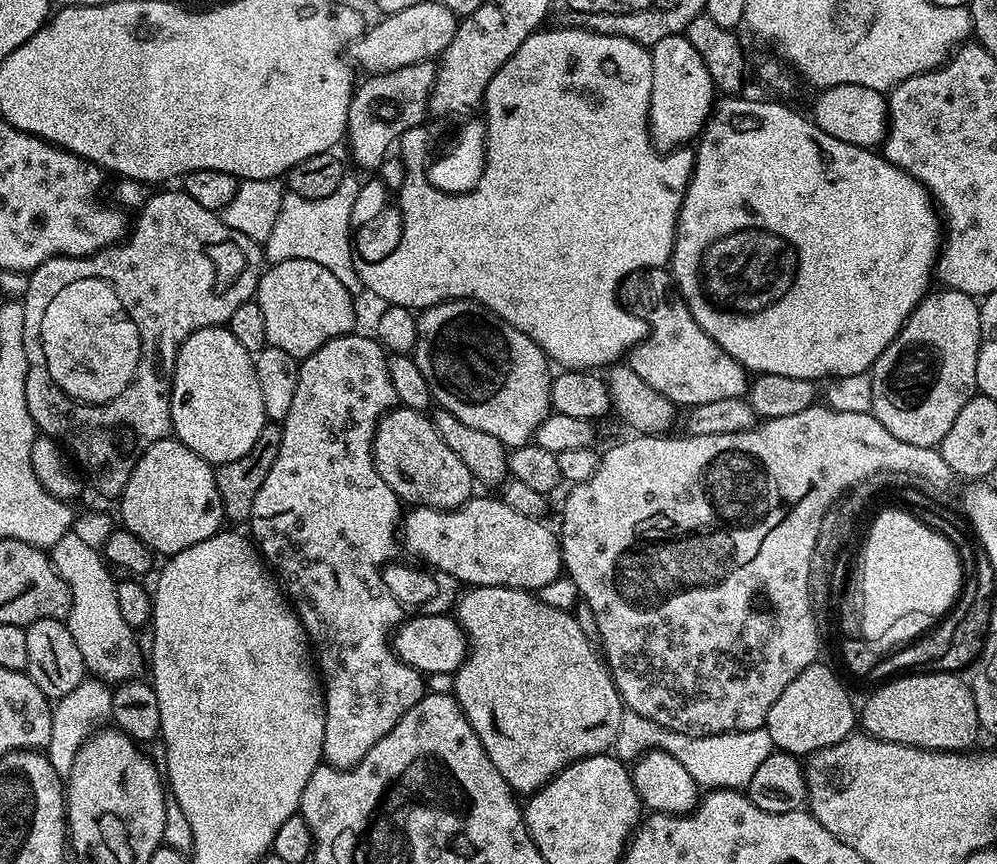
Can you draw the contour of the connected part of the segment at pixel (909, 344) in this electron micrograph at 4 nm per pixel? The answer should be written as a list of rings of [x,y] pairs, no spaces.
[[[939,291],[925,295],[916,305],[894,342],[886,346],[870,369],[874,386],[872,415],[882,422],[882,426],[886,426],[886,430],[890,430],[890,434],[894,434],[894,438],[927,448],[939,445],[946,430],[954,426],[958,410],[962,410],[962,406],[966,406],[968,399],[976,392],[976,362],[980,349],[979,303],[964,292]]]

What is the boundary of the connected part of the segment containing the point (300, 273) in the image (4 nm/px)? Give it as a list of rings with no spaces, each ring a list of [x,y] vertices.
[[[294,258],[293,260],[278,262],[277,264],[265,267],[263,271],[261,271],[260,284],[256,287],[254,299],[257,306],[262,310],[262,318],[266,318],[266,338],[268,339],[268,344],[278,350],[286,350],[286,354],[297,358],[314,354],[314,350],[318,350],[326,342],[330,342],[339,336],[349,335],[349,333],[355,329],[352,328],[356,324],[356,308],[352,305],[352,300],[354,300],[353,293],[348,292],[346,286],[342,286],[342,282],[338,282],[338,278],[334,278],[334,274],[330,274],[330,270],[326,270],[326,266],[318,266],[318,262],[306,262],[302,258]]]

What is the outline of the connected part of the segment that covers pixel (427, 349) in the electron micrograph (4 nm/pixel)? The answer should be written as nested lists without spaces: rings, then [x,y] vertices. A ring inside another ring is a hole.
[[[444,300],[440,304],[432,304],[419,313],[416,325],[418,326],[418,342],[416,343],[414,359],[418,370],[422,370],[422,378],[426,378],[426,382],[430,386],[433,401],[439,407],[445,408],[452,417],[461,420],[466,426],[486,430],[486,434],[494,434],[508,446],[525,445],[535,437],[537,426],[550,414],[553,373],[548,372],[548,367],[550,367],[548,357],[544,355],[544,351],[529,336],[522,334],[522,330],[510,326],[510,322],[506,322],[500,316],[495,316],[489,308],[476,303],[475,300]]]

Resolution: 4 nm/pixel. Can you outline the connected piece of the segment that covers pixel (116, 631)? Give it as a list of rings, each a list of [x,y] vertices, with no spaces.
[[[84,512],[81,516],[79,513],[70,531],[52,546],[50,555],[56,572],[71,590],[71,610],[66,623],[87,669],[97,679],[117,684],[137,677],[140,650],[134,638],[135,631],[119,613],[116,580],[98,551],[103,549],[106,538],[110,538],[113,527],[114,520],[104,512]]]

